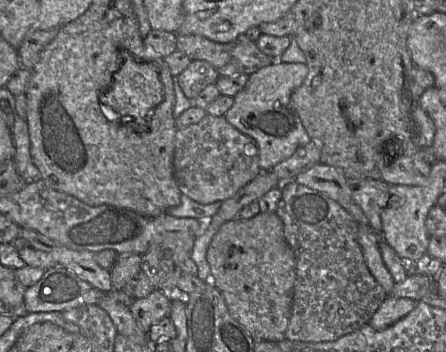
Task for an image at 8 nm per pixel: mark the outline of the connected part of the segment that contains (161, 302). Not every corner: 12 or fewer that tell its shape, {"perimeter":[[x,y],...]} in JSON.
{"perimeter":[[155,289],[133,299],[130,310],[142,330],[169,316],[170,292]]}

